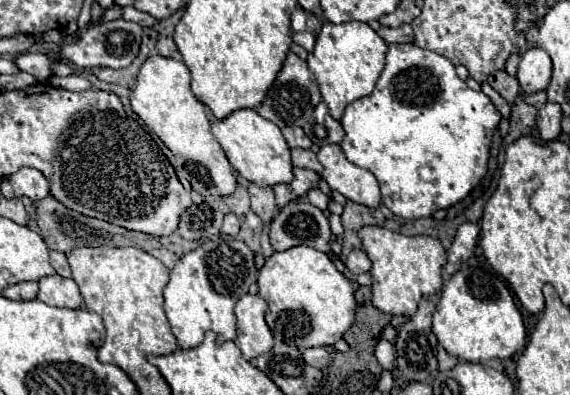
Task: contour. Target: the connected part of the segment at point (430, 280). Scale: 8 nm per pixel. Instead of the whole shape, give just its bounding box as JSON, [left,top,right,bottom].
[359,226,445,316]

